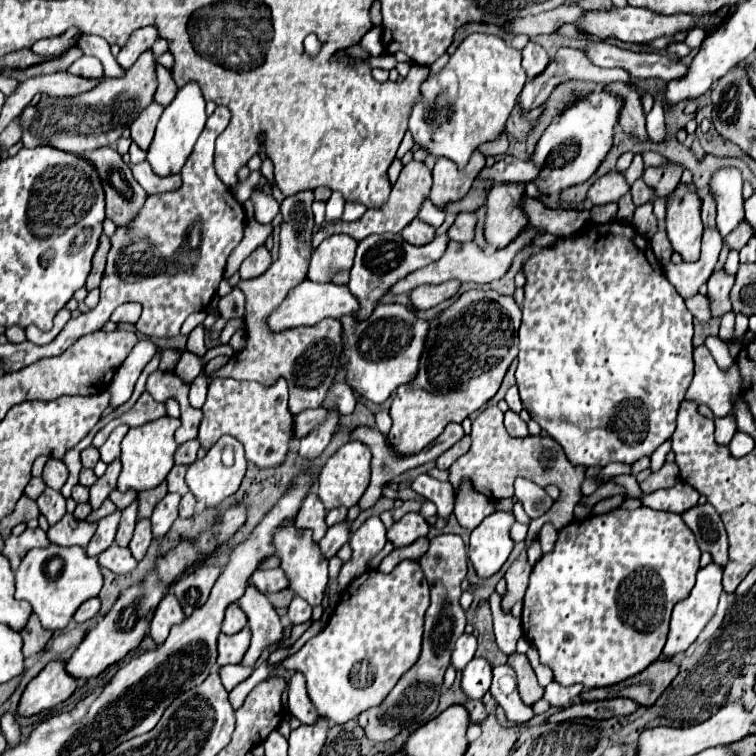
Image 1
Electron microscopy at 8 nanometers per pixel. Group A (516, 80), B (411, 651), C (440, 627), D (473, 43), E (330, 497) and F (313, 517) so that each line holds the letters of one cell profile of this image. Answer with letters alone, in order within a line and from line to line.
A D
B
C
E
F

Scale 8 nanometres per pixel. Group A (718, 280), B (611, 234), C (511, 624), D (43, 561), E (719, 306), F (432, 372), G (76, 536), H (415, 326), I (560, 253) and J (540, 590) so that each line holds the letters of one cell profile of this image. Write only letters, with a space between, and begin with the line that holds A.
A E
B I
C
D
F
G
H
J

